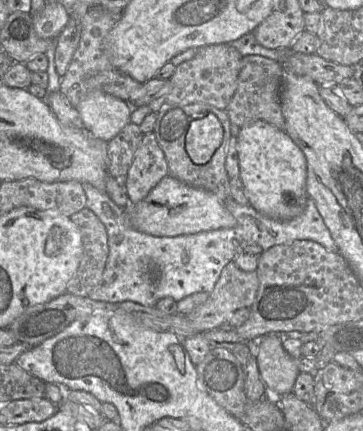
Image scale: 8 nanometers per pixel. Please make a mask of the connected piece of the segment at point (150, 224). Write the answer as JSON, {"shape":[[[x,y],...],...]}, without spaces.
{"shape":[[[168,174],[150,191],[141,201],[122,207],[130,214],[130,222],[137,230],[154,236],[173,237],[186,234],[195,234],[202,231],[220,228],[233,228],[237,224],[235,217],[214,193],[189,186]]]}

